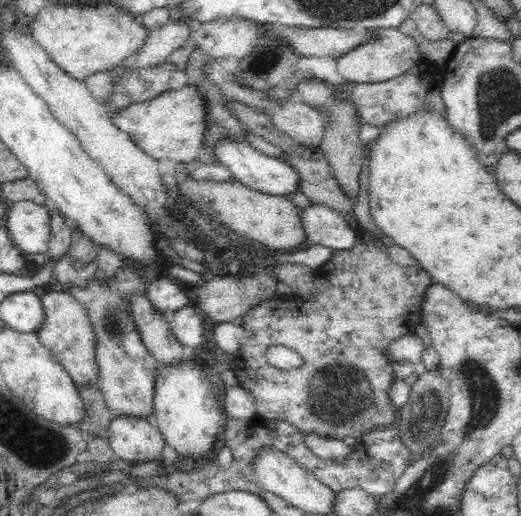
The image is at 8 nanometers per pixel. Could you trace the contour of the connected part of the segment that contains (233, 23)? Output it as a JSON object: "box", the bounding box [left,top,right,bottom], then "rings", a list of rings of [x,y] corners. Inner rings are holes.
{"box":[191,18,260,62],"rings":[[[239,18],[205,22],[191,32],[195,48],[203,50],[217,62],[231,57],[240,62],[251,53],[260,36],[260,25]]]}

